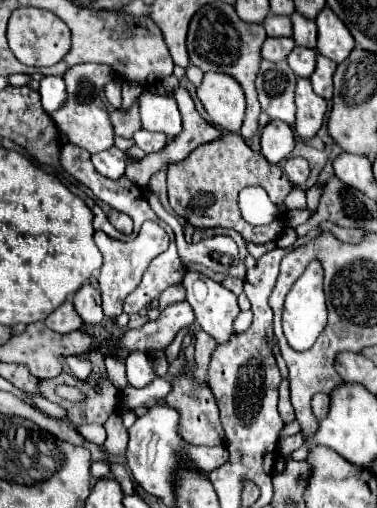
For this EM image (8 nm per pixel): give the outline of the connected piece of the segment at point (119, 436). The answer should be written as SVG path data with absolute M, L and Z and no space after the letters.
M114 412L114 414L106 420L104 428L106 428L106 432L108 432L108 438L106 438L104 446L108 448L108 452L110 452L110 454L118 454L118 456L122 456L122 454L126 452L128 430L124 428L124 424L122 424L120 416Z

